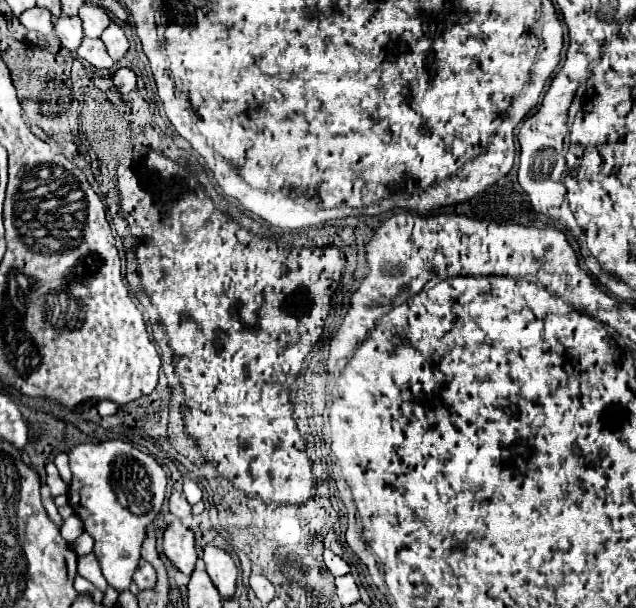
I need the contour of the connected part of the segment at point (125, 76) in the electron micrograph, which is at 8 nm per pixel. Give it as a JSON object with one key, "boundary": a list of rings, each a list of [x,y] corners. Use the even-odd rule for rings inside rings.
{"boundary":[[[120,68],[120,70],[116,70],[114,76],[112,76],[112,80],[114,80],[114,86],[116,86],[122,94],[132,92],[132,90],[136,88],[136,74],[134,74],[130,68]]]}

